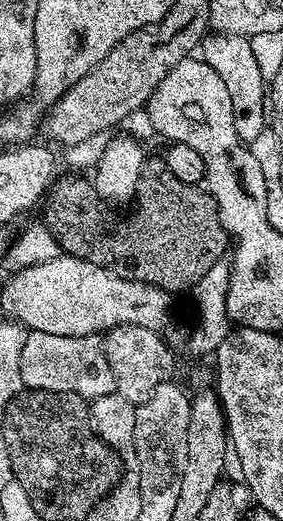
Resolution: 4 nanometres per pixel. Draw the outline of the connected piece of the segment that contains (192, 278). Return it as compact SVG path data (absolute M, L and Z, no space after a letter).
M158 160L158 162L149 163L148 168L143 169L142 178L138 181L138 190L136 197L133 199L132 207L134 211L130 214L130 219L127 222L117 222L112 215L106 210L98 210L100 205L100 199L97 194L94 193L93 185L89 181L86 182L82 178L77 178L74 174L66 174L63 176L55 177L51 182L48 189L48 193L44 198L44 207L46 206L46 218L44 217L44 224L50 229L50 232L54 239L58 241L59 251L67 254L73 254L84 260L88 260L92 264L96 264L100 268L104 268L108 272L112 272L116 276L121 278L127 278L128 280L136 280L137 282L143 282L144 284L152 284L156 288L161 290L168 290L171 292L177 292L177 290L189 291L200 280L200 276L204 276L204 272L208 272L215 264L223 261L225 252L228 250L228 235L224 227L220 224L220 216L218 215L218 209L216 204L212 200L212 196L206 193L205 189L201 185L193 186L192 184L184 184L181 180L176 180L176 176L172 176L172 172L168 172L165 161Z

